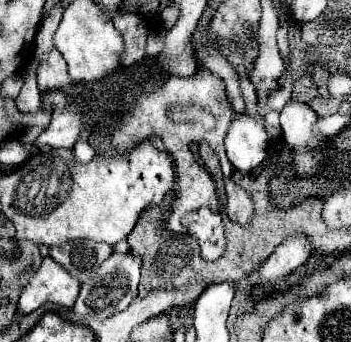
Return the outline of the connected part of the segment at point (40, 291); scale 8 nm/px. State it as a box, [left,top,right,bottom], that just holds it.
[18,256,80,316]

